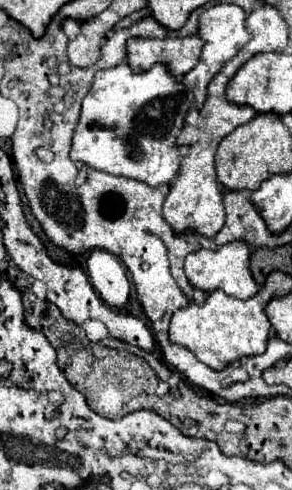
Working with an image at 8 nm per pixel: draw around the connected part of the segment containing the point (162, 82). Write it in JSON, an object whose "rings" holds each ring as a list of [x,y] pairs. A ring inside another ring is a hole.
{"rings":[[[127,63],[97,71],[93,87],[83,99],[81,117],[75,129],[71,159],[93,169],[143,181],[151,187],[171,185],[179,171],[179,157],[189,153],[187,145],[177,147],[177,135],[193,105],[193,91],[173,77],[165,63],[135,73]]]}

